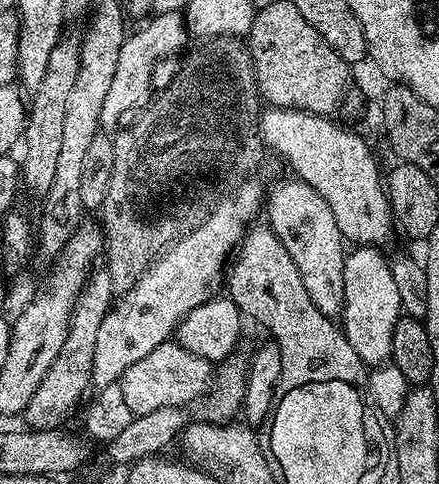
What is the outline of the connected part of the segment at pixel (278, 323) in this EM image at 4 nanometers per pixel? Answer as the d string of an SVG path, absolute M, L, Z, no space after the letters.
M268 224L256 225L246 228L228 266L227 295L237 304L242 315L254 317L263 328L273 332L270 334L277 342L283 363L277 391L279 395L291 395L299 391L295 383L301 383L303 389L303 383L317 377L313 375L317 371L315 367L347 367L349 363L345 363L343 357L355 356L355 347L347 343L344 328L311 303L311 295L307 295L303 279L299 279L295 259L287 255L287 247L279 243Z

